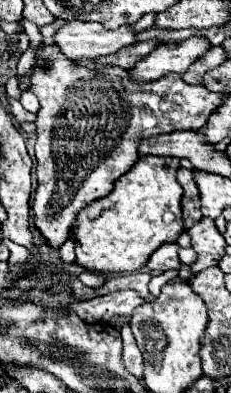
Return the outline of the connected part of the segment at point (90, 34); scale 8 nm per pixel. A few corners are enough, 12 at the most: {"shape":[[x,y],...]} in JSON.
{"shape":[[71,21],[55,31],[67,59],[93,59],[129,47],[129,27]]}

